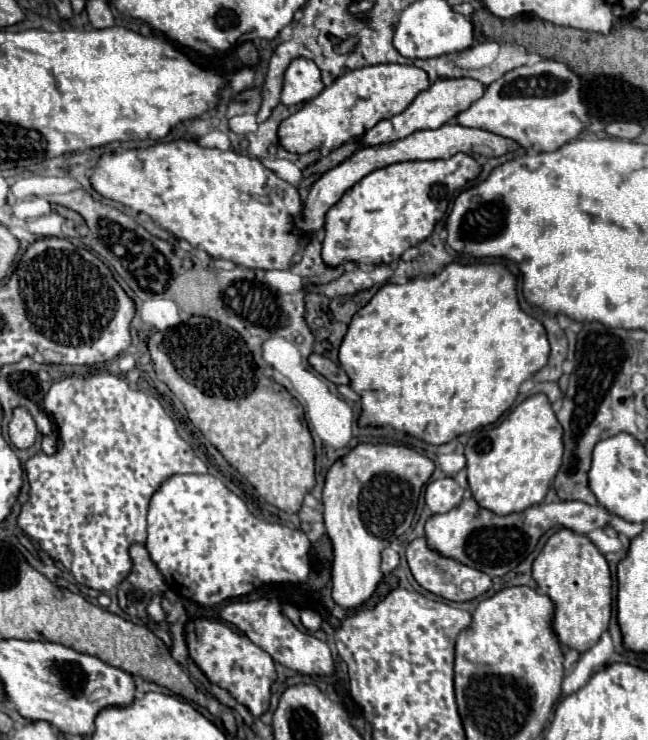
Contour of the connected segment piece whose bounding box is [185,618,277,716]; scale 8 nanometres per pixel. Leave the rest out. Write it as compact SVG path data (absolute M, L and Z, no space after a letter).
M207 618L189 620L185 624L185 642L191 660L213 684L227 690L237 702L247 706L253 716L261 716L269 710L271 684L277 680L277 672L273 658L265 650L255 646L245 634L233 630L229 624Z

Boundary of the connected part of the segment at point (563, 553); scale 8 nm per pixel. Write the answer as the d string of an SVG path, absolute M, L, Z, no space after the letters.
M561 528L547 540L543 552L535 558L531 576L555 606L551 628L557 640L577 652L593 648L601 634L607 632L611 618L611 572L605 556L595 544L585 536Z

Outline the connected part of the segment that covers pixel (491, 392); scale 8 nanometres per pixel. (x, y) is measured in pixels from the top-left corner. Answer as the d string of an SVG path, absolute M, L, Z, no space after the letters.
M449 264L443 268L441 274L433 278L417 278L409 280L407 284L385 284L379 288L379 292L369 300L367 306L363 306L351 320L349 330L339 346L339 364L349 376L349 386L353 392L359 394L361 402L361 414L357 418L357 424L361 428L365 426L391 426L399 432L411 434L413 438L419 438L427 444L447 444L453 438L473 432L479 426L487 426L497 422L515 402L521 382L533 378L537 370L541 370L547 364L549 358L549 342L545 328L525 312L521 312L517 296L515 296L515 276L503 266L503 264Z

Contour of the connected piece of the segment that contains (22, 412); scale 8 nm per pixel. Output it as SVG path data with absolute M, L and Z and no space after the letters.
M17 408L13 412L11 424L9 424L9 436L17 448L29 448L35 442L37 428L31 414L25 408Z

